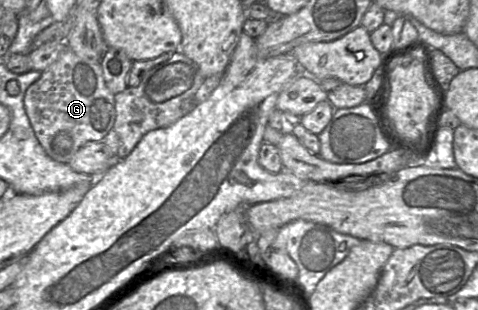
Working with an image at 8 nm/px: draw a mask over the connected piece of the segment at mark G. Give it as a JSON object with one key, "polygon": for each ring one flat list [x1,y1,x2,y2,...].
{"polygon":[[65,47,58,59,32,83,24,96,24,107,36,138,53,160,68,164,73,155,86,143,102,141,115,122,115,95,106,86,100,60,81,57]]}

